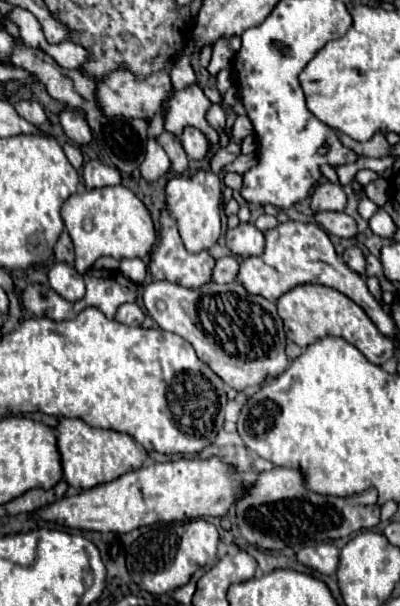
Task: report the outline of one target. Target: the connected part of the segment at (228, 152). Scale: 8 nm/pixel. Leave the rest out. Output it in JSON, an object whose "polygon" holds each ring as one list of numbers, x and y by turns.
{"polygon":[[228,143,226,147,220,147,220,149,212,155,212,159,210,159,210,171,212,171,212,173,218,173,224,165,232,163,238,155,240,155,240,145,238,145,238,143]]}

